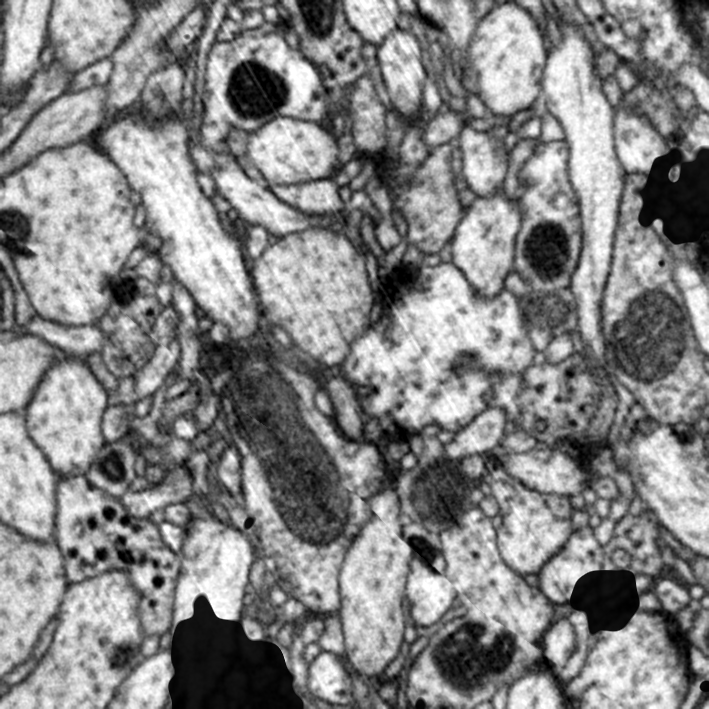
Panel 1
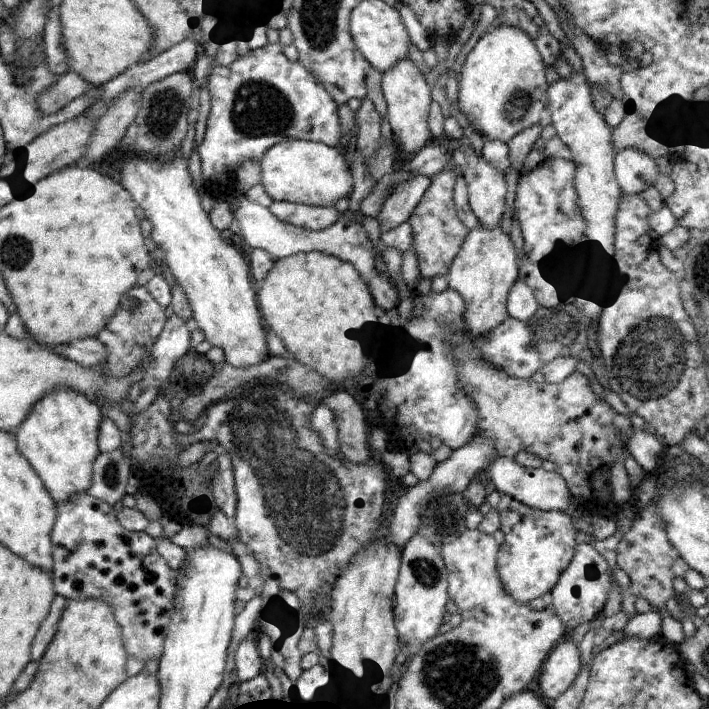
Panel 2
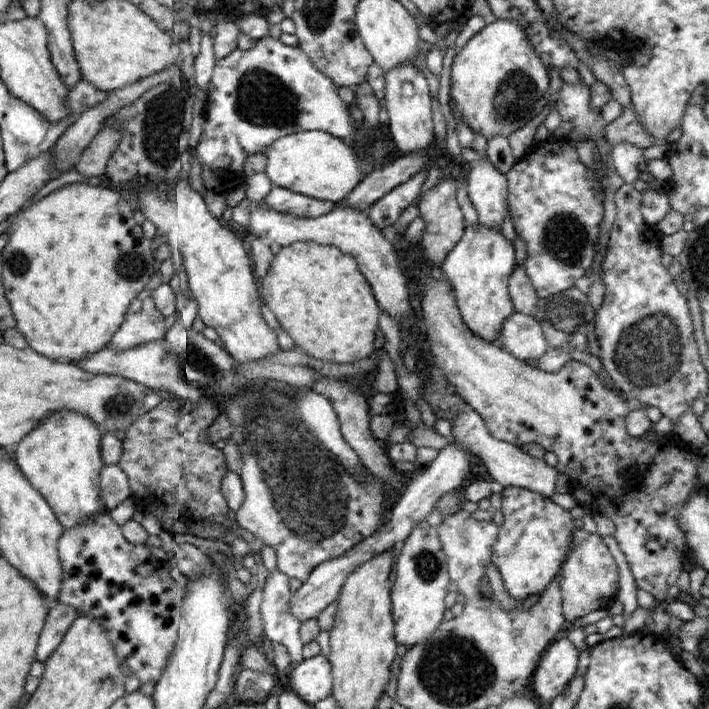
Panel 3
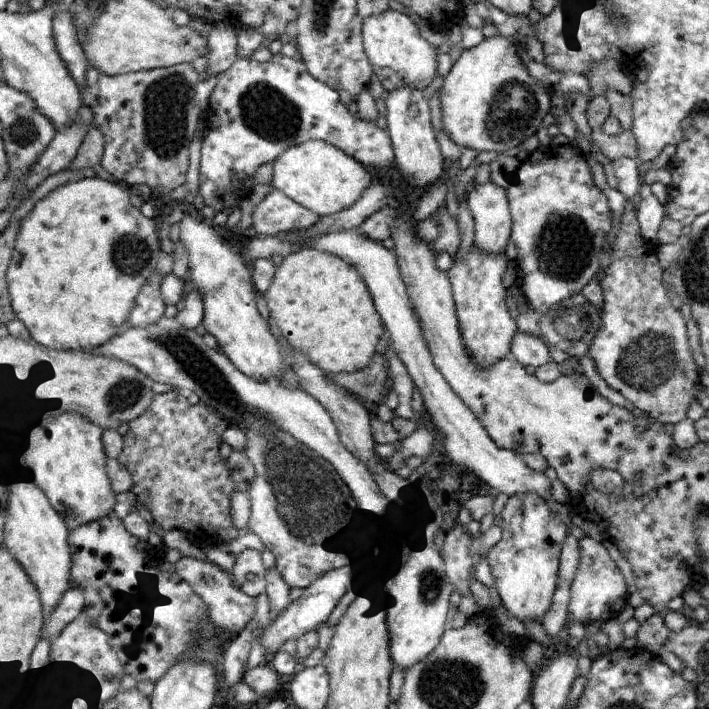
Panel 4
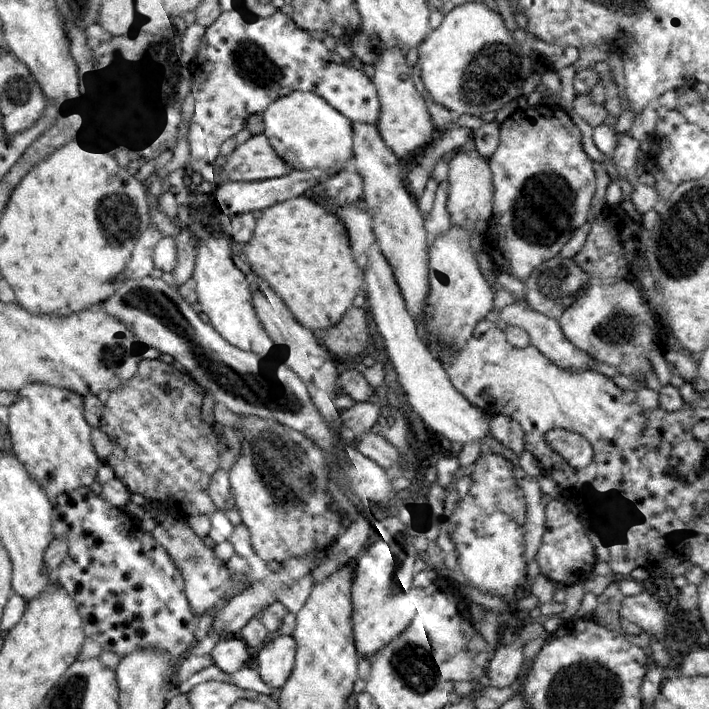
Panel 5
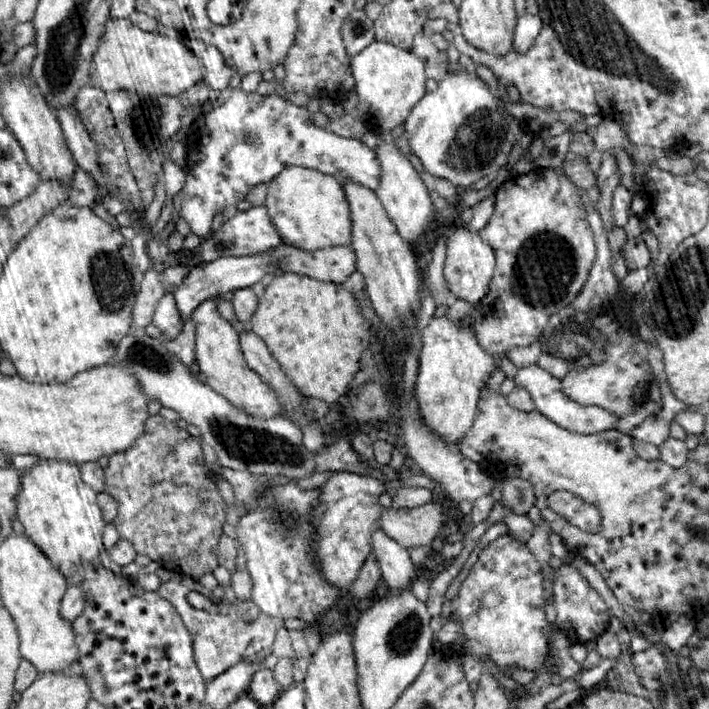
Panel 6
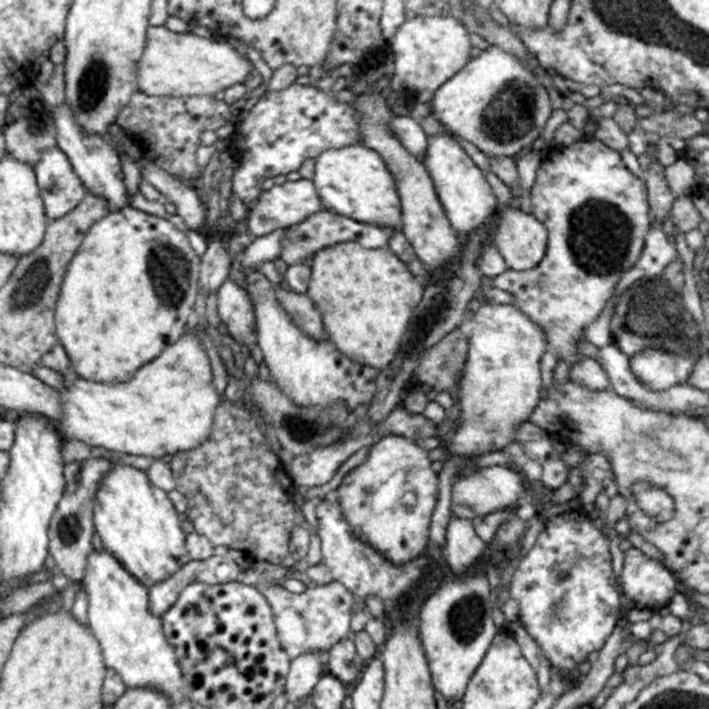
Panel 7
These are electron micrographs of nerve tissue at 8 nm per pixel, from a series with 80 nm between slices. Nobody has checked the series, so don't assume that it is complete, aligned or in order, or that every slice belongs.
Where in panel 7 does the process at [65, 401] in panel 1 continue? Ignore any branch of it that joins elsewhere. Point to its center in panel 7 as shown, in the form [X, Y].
[137, 521]

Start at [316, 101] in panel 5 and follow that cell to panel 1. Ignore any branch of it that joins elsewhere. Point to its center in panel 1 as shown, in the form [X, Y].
[287, 151]

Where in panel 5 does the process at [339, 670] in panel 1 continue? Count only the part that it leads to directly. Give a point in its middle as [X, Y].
[275, 660]

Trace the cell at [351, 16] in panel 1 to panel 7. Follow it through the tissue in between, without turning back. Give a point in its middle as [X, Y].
[429, 52]

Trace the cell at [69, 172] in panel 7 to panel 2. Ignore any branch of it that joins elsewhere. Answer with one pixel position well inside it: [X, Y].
[19, 116]

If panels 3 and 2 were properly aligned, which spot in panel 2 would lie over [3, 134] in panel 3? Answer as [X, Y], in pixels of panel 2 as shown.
[3, 123]

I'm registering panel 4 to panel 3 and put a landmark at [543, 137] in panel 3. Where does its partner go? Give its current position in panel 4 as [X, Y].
[543, 148]

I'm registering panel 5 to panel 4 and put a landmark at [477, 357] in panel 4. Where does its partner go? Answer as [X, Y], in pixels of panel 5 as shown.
[451, 316]

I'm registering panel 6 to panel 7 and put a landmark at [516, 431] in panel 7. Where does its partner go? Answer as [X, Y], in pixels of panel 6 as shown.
[453, 464]

